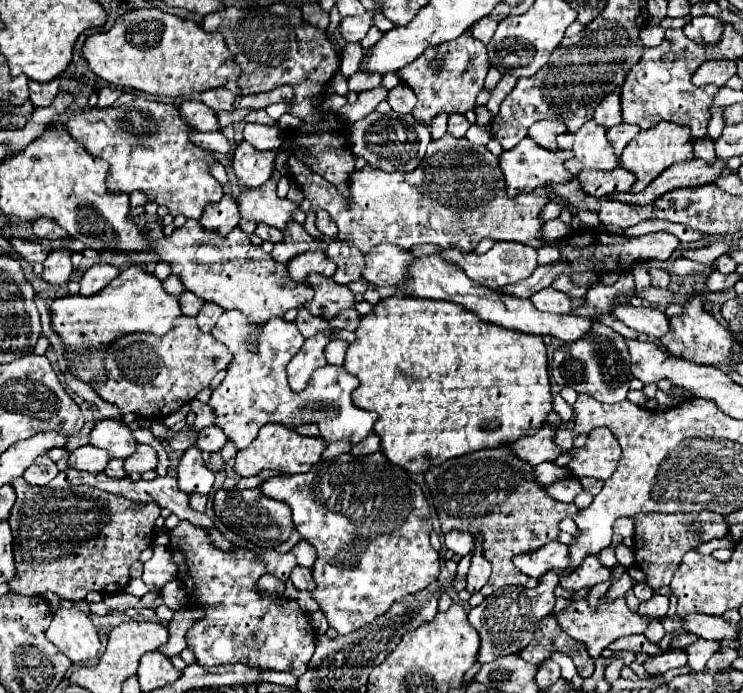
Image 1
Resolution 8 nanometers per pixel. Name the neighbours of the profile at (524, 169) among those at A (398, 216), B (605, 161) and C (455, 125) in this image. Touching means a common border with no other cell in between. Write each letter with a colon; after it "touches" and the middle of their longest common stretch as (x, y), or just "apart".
A: touches (505, 183)
B: touches (567, 160)
C: apart

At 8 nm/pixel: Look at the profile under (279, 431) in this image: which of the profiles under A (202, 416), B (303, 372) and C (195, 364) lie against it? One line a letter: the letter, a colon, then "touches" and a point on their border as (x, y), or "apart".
A: apart
B: apart
C: apart

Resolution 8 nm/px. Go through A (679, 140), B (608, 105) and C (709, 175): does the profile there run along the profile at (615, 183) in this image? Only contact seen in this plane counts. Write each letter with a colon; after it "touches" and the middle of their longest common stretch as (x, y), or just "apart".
A: touches (632, 172)
B: apart
C: touches (618, 192)

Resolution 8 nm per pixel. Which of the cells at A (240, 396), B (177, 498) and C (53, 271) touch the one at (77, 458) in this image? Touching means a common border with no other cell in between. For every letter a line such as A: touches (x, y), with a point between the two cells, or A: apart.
A: apart
B: touches (85, 471)
C: apart

